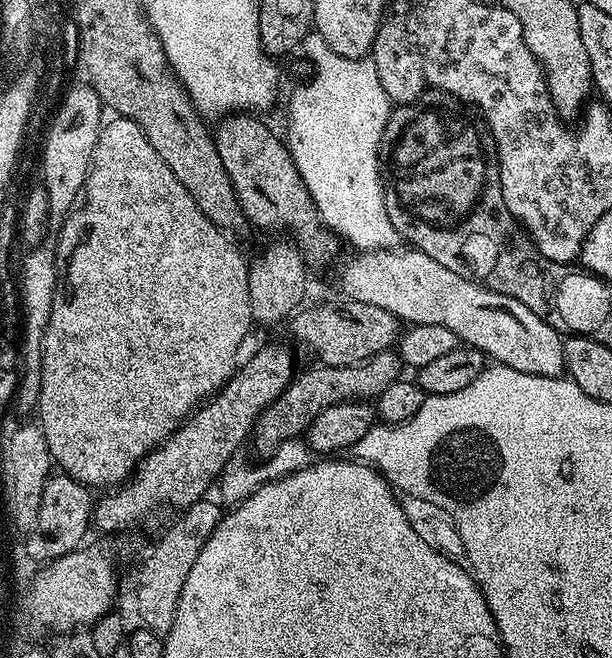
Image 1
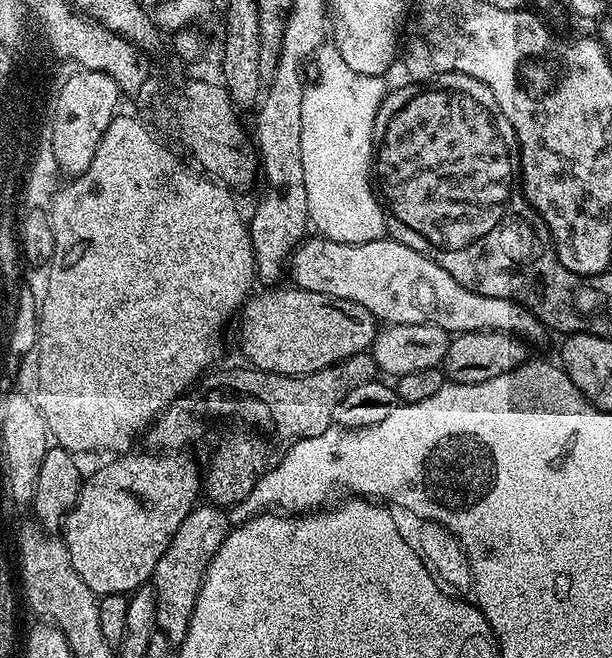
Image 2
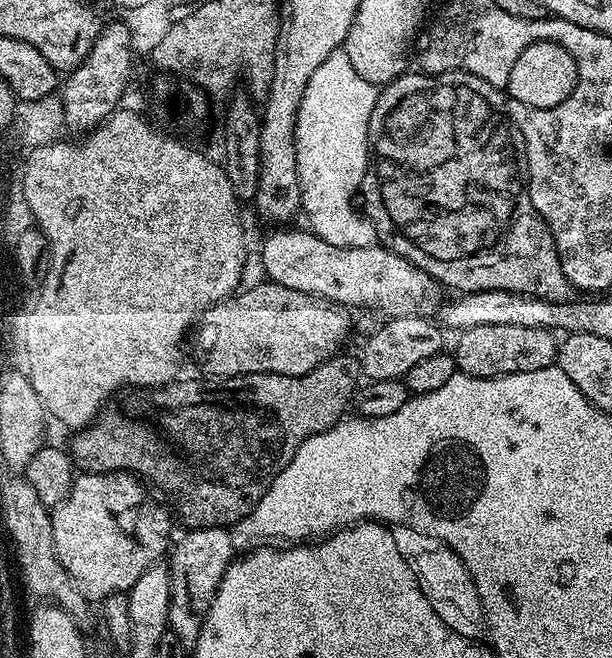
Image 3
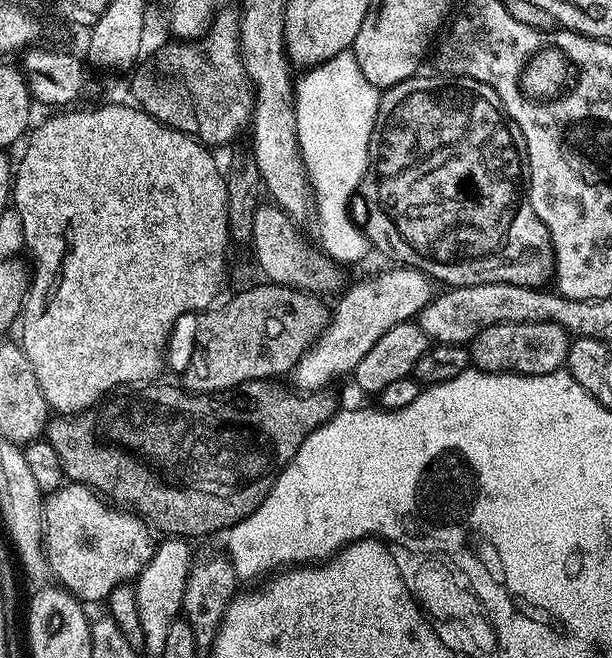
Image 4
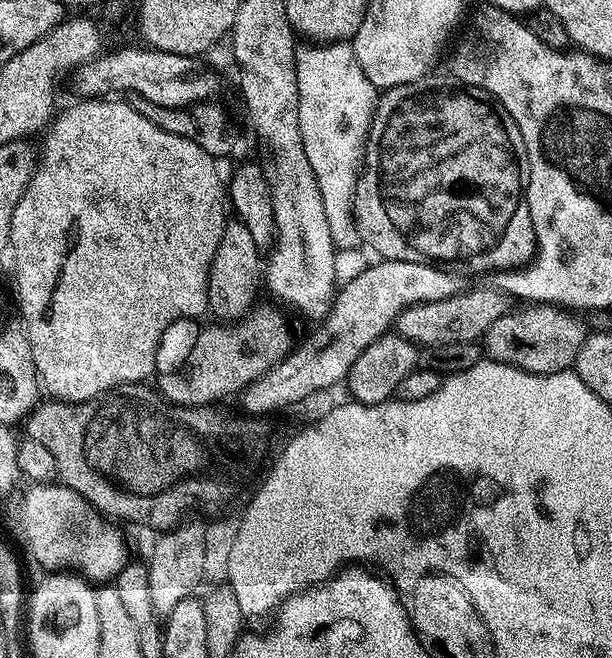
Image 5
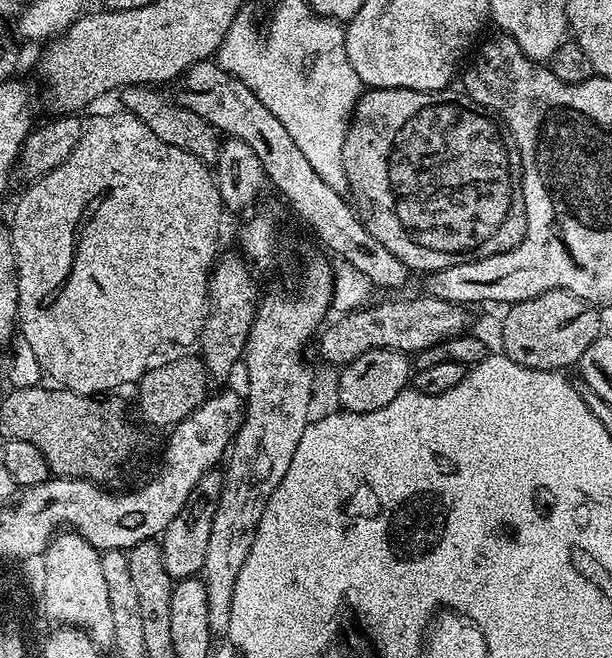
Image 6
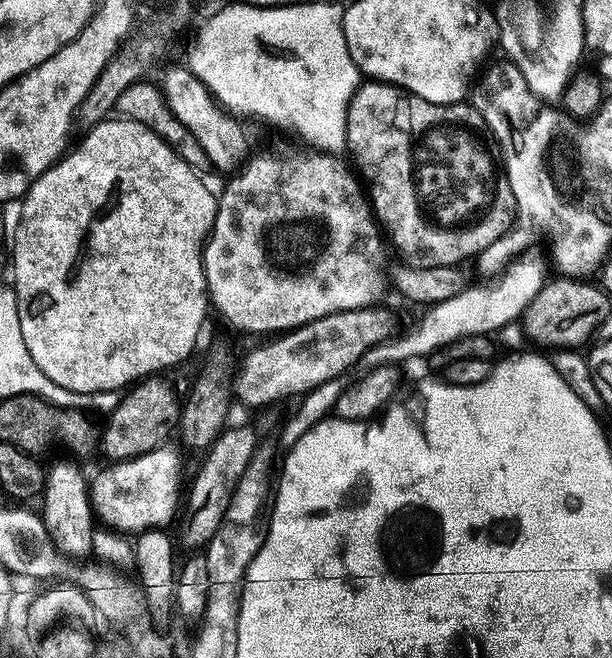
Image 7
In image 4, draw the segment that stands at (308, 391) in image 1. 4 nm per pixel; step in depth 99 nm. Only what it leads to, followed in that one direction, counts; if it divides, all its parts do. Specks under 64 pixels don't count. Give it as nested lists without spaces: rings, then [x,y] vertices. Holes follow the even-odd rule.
[[[251,380],[240,385],[231,394],[197,394],[180,386],[175,388],[172,384],[156,383],[148,382],[143,386],[129,387],[127,390],[116,390],[97,400],[88,408],[83,408],[80,412],[53,415],[48,421],[46,439],[50,442],[50,446],[54,446],[54,454],[58,454],[58,462],[62,462],[64,475],[71,483],[84,484],[89,490],[103,497],[105,501],[131,510],[138,514],[139,519],[143,520],[149,529],[157,528],[158,531],[165,532],[162,534],[168,538],[193,538],[192,536],[208,536],[211,532],[223,533],[240,520],[246,519],[264,501],[280,469],[292,461],[294,454],[302,446],[302,442],[311,432],[318,430],[326,421],[331,420],[338,411],[335,398],[327,396],[329,394],[327,391],[321,390],[307,394],[301,394],[296,390],[286,392],[274,385],[277,383],[268,380]]]

